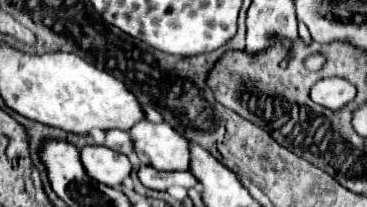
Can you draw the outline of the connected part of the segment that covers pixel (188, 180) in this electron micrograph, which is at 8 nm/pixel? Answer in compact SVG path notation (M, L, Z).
M140 166L138 176L140 182L152 190L168 190L172 186L184 186L184 188L198 186L198 178L192 172L158 172L150 166Z

